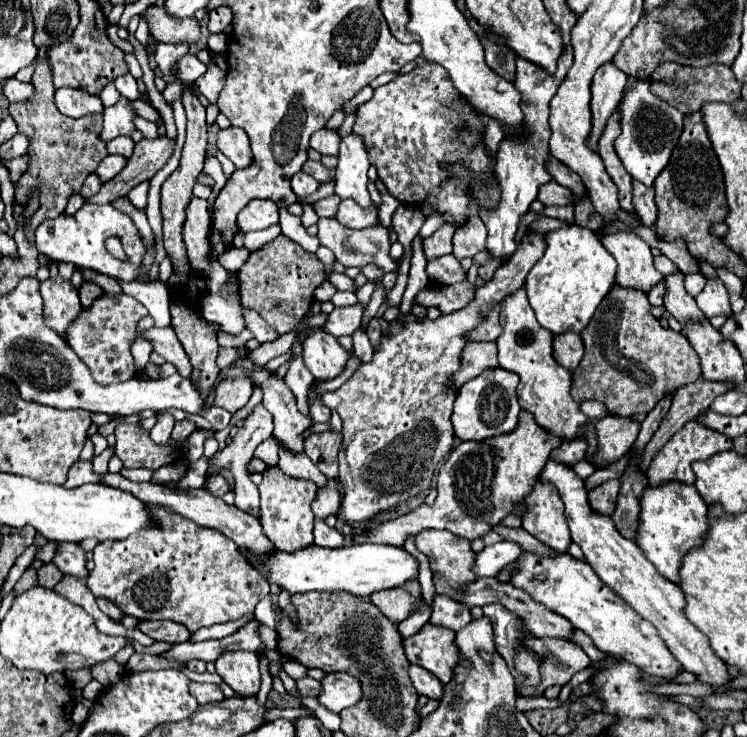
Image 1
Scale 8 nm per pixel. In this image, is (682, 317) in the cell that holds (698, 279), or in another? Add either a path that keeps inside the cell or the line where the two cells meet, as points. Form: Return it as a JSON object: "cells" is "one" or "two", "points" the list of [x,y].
{"cells":"two","points":[[685,275],[684,286],[686,292],[688,292],[690,296],[695,297]]}

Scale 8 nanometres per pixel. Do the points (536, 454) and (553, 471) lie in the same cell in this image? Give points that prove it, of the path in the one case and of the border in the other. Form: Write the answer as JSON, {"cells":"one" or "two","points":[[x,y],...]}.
{"cells":"two","points":[[539,481],[541,469],[544,468],[545,461],[548,461],[549,458]]}

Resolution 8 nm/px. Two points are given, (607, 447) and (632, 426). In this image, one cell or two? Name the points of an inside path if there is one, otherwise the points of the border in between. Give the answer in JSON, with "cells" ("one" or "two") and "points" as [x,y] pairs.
{"cells":"one","points":[[607,445]]}

